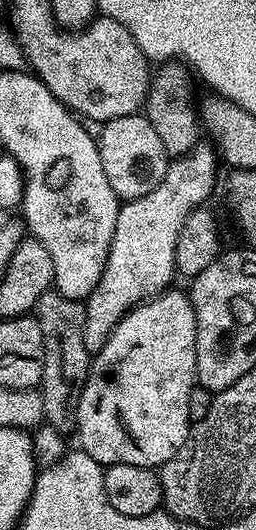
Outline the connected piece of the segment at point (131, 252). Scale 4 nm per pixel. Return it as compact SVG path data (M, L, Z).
M198 142L194 151L174 158L170 162L163 181L159 181L159 185L155 185L151 193L138 199L122 202L118 206L115 237L111 237L111 249L107 253L105 268L95 289L90 293L89 298L84 300L83 345L87 345L90 356L98 355L103 345L107 345L115 325L119 325L119 321L127 312L133 310L137 304L144 303L146 299L162 294L172 284L169 282L175 279L177 234L181 232L187 217L194 209L210 202L209 194L212 193L213 186L217 183L217 167L219 168L219 156L216 150L208 142Z

